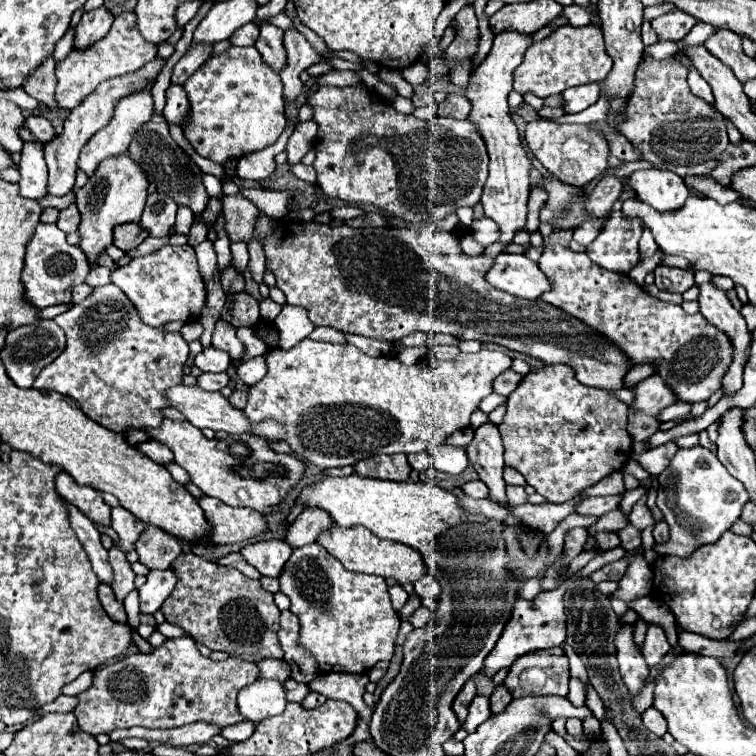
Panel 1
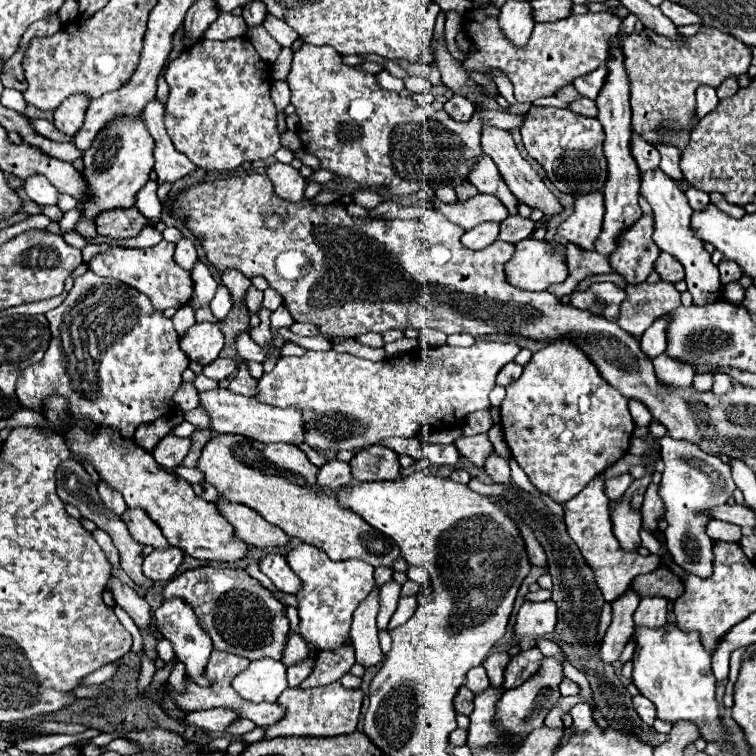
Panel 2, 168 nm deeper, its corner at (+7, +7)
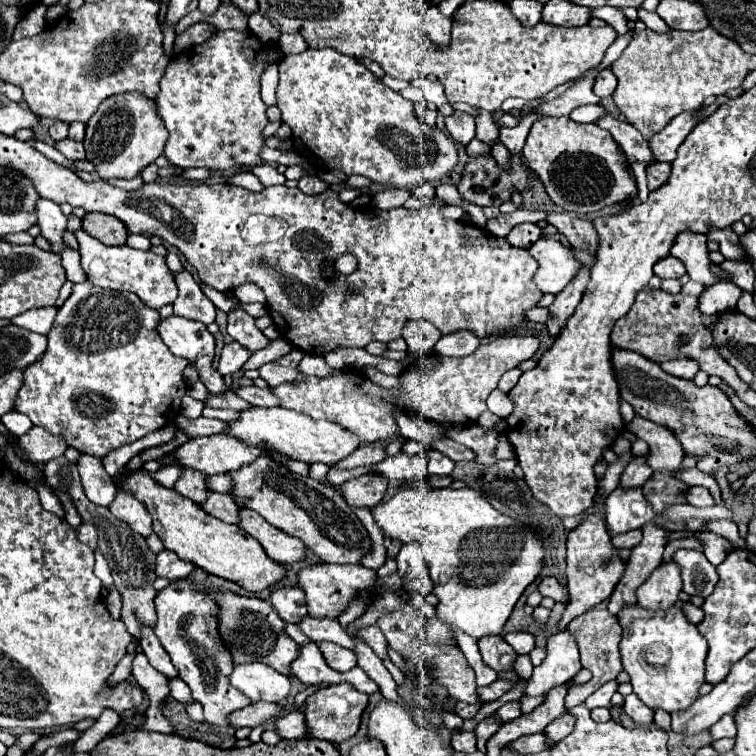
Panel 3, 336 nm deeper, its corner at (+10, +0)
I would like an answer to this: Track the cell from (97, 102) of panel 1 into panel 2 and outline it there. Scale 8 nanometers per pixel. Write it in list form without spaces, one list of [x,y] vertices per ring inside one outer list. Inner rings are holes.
[[[75,94],[75,96],[69,96],[67,100],[61,102],[61,106],[55,110],[55,126],[69,134],[69,136],[75,136],[75,132],[83,126],[83,114],[89,106],[89,98],[87,96],[81,96],[81,94]]]

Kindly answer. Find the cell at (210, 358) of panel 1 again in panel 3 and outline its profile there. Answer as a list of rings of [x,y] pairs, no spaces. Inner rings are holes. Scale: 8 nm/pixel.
[[[172,315],[160,321],[158,333],[172,351],[172,355],[184,357],[190,365],[196,367],[200,381],[208,387],[210,393],[226,391],[222,375],[218,375],[212,367],[216,355],[216,341],[214,335],[206,329],[206,325]]]

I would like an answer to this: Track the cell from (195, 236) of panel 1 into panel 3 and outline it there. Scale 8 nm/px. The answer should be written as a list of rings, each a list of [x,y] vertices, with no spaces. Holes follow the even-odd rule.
[[[182,269],[176,273],[176,285],[178,285],[178,299],[174,301],[174,313],[184,315],[186,319],[200,321],[204,325],[210,325],[216,319],[216,307],[212,301],[202,293],[200,283],[192,277],[188,269]]]

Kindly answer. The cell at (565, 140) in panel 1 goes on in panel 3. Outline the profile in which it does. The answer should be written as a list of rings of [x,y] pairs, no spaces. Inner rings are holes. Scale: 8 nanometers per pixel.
[[[570,117],[538,119],[522,151],[528,167],[540,177],[550,199],[564,211],[586,215],[620,203],[624,197],[636,197],[626,157],[612,135],[592,123],[576,123]]]

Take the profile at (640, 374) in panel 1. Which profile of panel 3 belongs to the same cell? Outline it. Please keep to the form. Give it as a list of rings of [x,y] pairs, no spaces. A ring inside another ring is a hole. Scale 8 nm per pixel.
[[[716,281],[714,285],[706,287],[704,293],[700,295],[700,311],[704,311],[704,315],[718,315],[722,311],[734,309],[736,301],[740,297],[742,289],[736,287],[734,283],[724,283],[724,281]]]

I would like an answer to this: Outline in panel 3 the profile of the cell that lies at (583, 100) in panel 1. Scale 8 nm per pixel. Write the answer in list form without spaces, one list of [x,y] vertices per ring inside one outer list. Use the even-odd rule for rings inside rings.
[[[602,69],[598,73],[598,77],[596,77],[596,81],[594,81],[594,87],[592,87],[594,95],[598,95],[600,99],[604,99],[604,97],[610,97],[614,93],[614,89],[616,89],[616,77],[614,77],[614,73],[610,69]]]

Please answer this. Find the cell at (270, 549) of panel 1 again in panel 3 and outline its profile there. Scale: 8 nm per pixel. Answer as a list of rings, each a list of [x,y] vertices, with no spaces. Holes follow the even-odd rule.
[[[278,587],[270,595],[270,603],[284,621],[298,623],[302,617],[306,617],[306,601],[300,587]]]

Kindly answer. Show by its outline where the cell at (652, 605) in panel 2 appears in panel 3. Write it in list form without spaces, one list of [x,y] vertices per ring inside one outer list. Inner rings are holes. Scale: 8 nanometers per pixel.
[[[670,561],[660,565],[642,587],[638,587],[638,605],[648,611],[668,611],[676,601],[682,589],[680,567]]]

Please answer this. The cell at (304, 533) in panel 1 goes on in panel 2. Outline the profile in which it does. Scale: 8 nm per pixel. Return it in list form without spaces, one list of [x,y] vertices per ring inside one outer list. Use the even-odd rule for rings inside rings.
[[[329,460],[319,470],[319,476],[317,476],[317,484],[327,486],[331,490],[339,490],[349,480],[351,480],[351,466],[349,462],[341,462],[341,460]]]

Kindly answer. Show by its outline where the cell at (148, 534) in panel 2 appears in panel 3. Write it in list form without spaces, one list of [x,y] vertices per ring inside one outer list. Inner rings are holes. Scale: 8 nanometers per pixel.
[[[118,491],[114,503],[108,509],[112,511],[112,515],[116,515],[120,521],[128,523],[142,537],[152,535],[152,517],[146,511],[146,507],[138,499],[134,499],[132,495]]]

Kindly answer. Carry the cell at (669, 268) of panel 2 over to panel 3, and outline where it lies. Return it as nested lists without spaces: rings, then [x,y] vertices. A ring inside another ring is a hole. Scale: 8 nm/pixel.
[[[670,255],[666,259],[660,259],[656,265],[654,265],[654,273],[660,277],[660,279],[680,279],[686,269],[682,267],[682,263],[678,263],[678,259],[672,259]]]

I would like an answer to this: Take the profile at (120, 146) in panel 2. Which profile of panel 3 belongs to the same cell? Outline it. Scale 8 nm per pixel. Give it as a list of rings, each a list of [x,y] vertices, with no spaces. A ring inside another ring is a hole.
[[[114,95],[100,103],[94,117],[86,123],[86,159],[94,163],[100,179],[134,179],[162,153],[166,129],[154,111],[154,103],[140,95]]]

